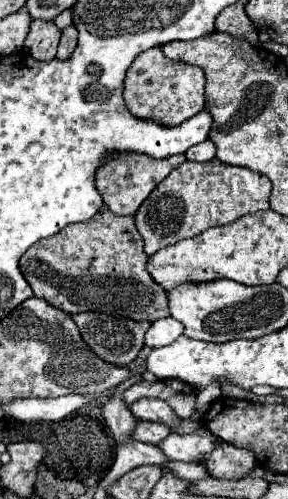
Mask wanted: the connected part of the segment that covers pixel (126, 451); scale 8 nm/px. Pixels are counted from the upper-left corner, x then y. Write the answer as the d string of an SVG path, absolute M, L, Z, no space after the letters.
M137 440L117 442L115 444L115 462L105 480L113 482L123 472L129 472L131 468L137 468L141 464L159 464L161 466L165 462L169 462L169 460L153 444L145 444L145 442L137 442Z

